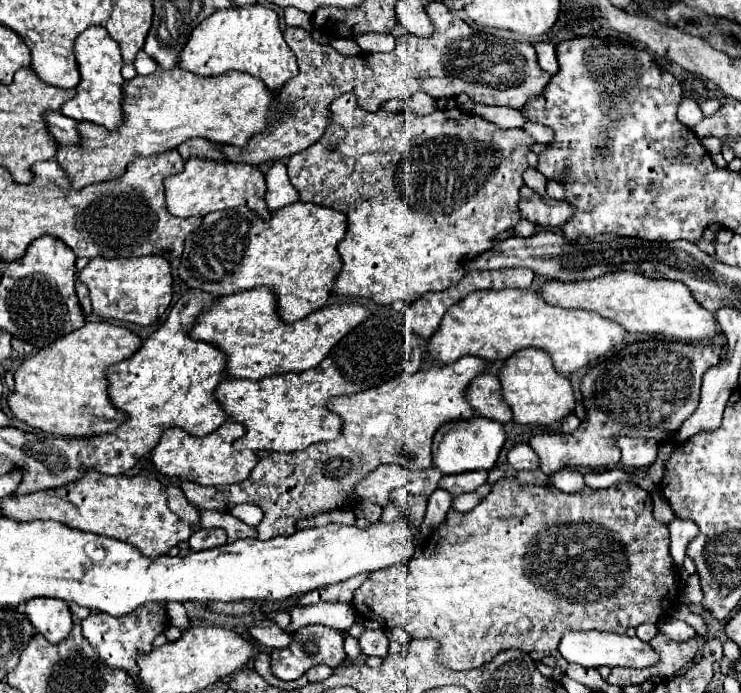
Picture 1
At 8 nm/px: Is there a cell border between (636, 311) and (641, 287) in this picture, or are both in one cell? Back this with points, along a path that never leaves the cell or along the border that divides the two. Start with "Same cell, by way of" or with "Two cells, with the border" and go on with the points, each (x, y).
Same cell, by way of (649, 295)

